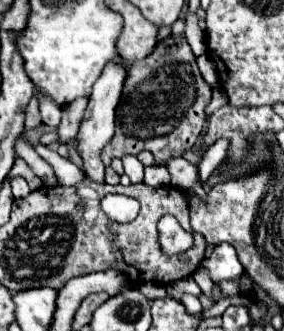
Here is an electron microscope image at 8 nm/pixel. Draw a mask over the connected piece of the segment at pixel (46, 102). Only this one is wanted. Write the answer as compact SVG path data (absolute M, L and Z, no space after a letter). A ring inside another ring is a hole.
M36 90L36 96L40 100L40 114L42 114L42 122L48 126L58 127L60 124L60 106L50 100L48 96L44 96L40 90Z

